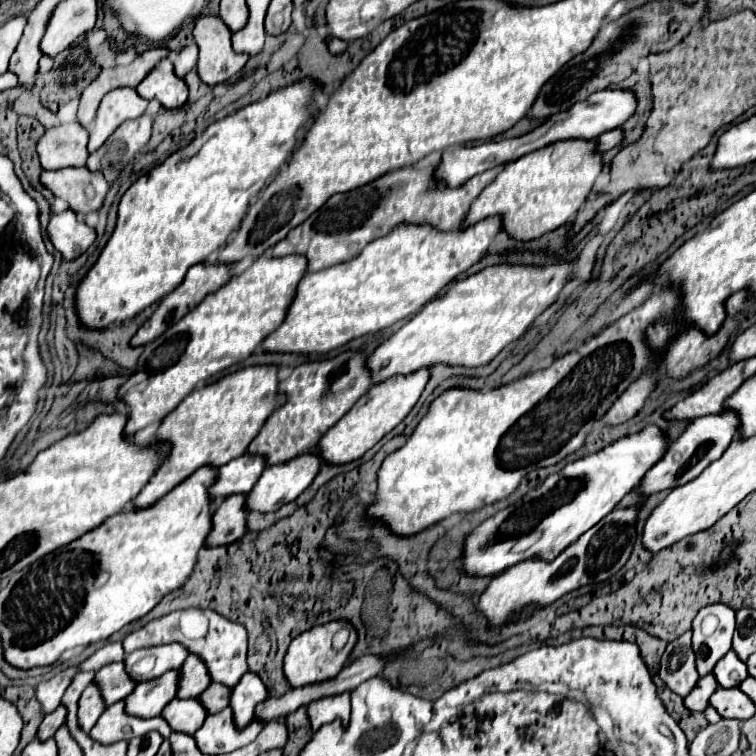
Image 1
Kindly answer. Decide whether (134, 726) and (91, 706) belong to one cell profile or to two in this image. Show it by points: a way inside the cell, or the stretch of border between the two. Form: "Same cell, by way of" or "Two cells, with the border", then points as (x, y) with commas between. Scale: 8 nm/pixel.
Two cells, with the border (87, 734), (100, 718), (105, 707)

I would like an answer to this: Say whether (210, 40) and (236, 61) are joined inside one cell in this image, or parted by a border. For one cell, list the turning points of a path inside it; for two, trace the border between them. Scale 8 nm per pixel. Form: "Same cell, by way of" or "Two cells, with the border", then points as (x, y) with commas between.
Same cell, by way of (224, 51)

